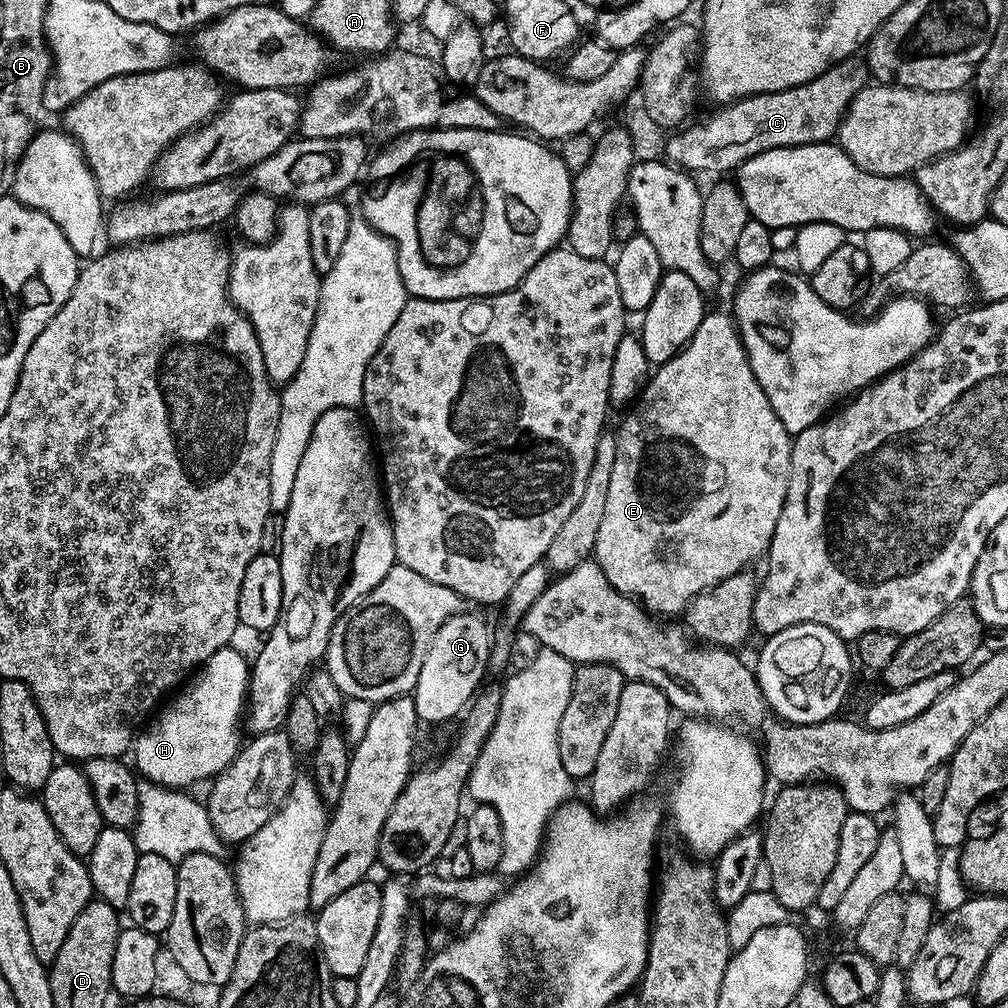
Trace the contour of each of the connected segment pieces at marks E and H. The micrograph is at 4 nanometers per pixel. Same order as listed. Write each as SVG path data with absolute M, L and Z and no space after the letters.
M712 310L704 315L701 320L701 325L694 331L688 344L685 345L676 356L670 358L665 364L659 365L659 367L649 375L647 383L644 385L644 389L638 397L638 403L635 405L637 408L621 422L620 428L617 427L615 429L616 453L614 454L614 470L610 470L610 487L608 487L606 497L606 510L604 510L602 517L602 527L598 530L598 542L596 543L594 559L596 565L602 570L602 574L606 574L606 578L610 578L610 586L614 586L614 590L618 590L624 596L628 596L631 600L639 602L649 614L656 618L676 618L672 616L678 615L679 612L680 615L687 613L688 605L692 603L692 599L694 599L695 596L700 595L700 593L708 588L713 588L715 584L722 582L726 578L730 578L734 574L745 571L745 569L749 567L748 563L750 563L751 560L756 560L759 556L761 559L761 557L767 553L769 546L772 545L772 539L774 538L776 527L778 526L778 518L782 514L782 506L786 502L786 490L788 489L788 483L790 482L790 466L792 465L793 437L782 426L778 414L774 414L774 410L770 406L770 398L766 398L762 386L758 386L758 378L754 378L754 370L750 370L750 366L748 365L748 355L744 349L740 331L736 328L735 319L733 319L727 311L724 312L713 312Z
M236 646L214 653L191 677L192 685L181 687L159 709L160 717L135 737L130 752L136 759L135 771L145 781L173 790L188 790L191 784L208 782L219 776L242 747L240 728L242 732L249 675L249 661L244 661Z

